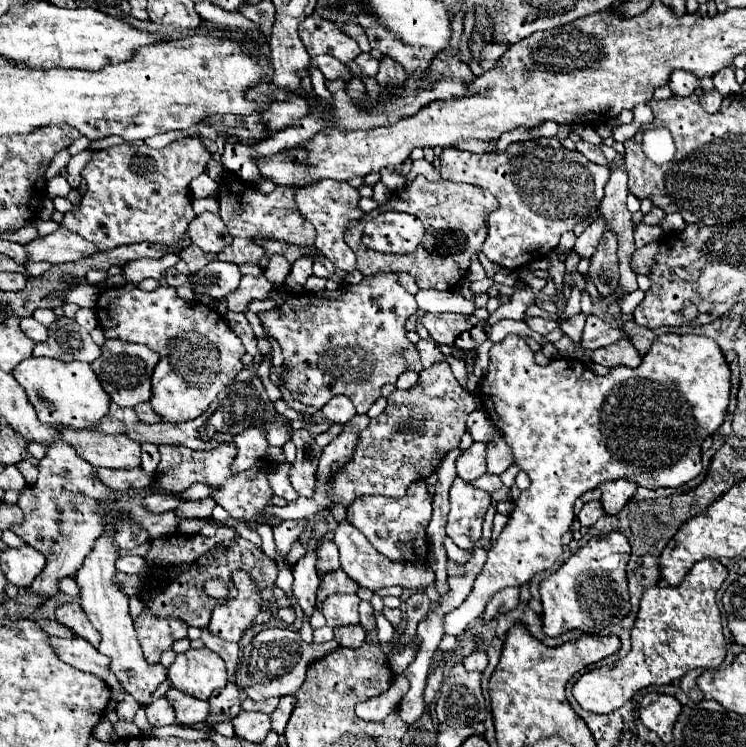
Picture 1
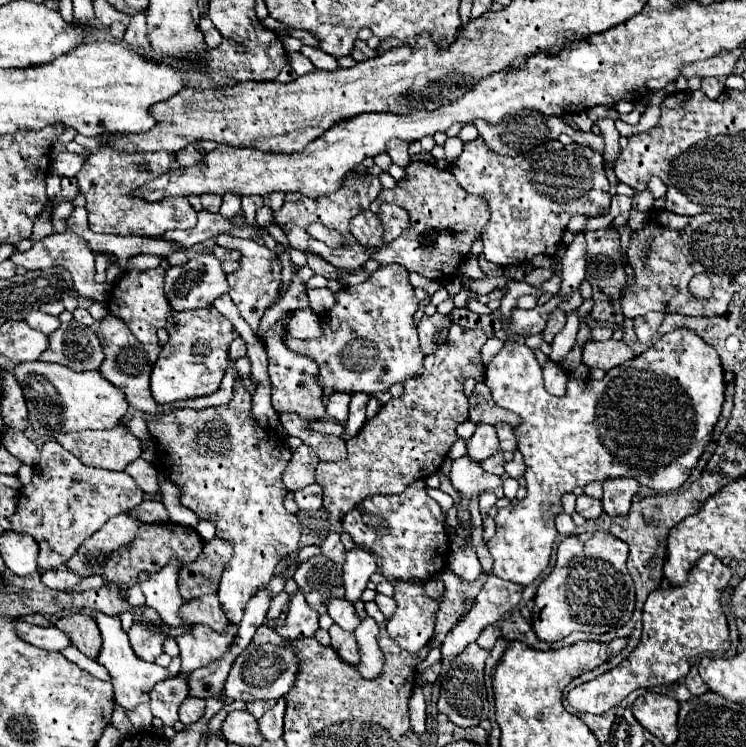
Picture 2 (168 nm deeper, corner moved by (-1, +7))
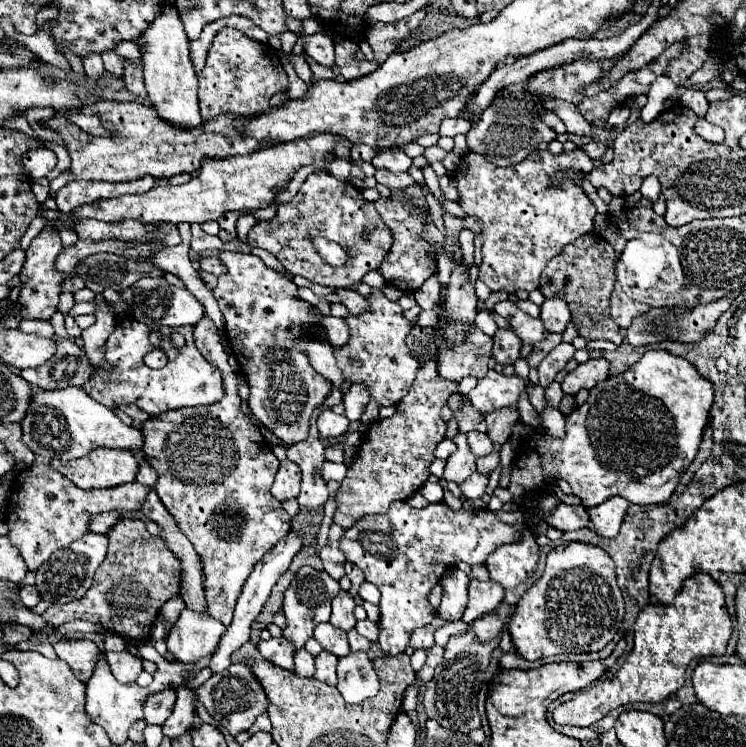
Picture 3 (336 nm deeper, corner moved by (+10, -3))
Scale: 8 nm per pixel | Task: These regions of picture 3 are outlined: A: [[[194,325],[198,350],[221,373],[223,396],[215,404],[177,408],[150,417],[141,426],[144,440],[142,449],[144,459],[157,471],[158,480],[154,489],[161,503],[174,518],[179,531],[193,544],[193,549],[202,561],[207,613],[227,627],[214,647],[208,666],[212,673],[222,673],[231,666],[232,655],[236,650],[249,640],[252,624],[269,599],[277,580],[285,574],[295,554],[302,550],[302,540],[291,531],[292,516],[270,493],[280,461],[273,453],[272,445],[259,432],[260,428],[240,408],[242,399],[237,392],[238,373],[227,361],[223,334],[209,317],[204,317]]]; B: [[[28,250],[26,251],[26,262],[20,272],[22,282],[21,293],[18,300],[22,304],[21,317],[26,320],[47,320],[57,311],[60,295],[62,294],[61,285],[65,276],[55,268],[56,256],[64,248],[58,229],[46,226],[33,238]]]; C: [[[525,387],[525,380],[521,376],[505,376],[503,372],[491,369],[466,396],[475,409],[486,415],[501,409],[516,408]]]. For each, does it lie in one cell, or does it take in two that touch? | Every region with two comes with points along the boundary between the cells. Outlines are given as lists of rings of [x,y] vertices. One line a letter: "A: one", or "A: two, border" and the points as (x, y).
A: two, border (290, 530), (248, 574), (235, 602), (228, 627)
B: one
C: one

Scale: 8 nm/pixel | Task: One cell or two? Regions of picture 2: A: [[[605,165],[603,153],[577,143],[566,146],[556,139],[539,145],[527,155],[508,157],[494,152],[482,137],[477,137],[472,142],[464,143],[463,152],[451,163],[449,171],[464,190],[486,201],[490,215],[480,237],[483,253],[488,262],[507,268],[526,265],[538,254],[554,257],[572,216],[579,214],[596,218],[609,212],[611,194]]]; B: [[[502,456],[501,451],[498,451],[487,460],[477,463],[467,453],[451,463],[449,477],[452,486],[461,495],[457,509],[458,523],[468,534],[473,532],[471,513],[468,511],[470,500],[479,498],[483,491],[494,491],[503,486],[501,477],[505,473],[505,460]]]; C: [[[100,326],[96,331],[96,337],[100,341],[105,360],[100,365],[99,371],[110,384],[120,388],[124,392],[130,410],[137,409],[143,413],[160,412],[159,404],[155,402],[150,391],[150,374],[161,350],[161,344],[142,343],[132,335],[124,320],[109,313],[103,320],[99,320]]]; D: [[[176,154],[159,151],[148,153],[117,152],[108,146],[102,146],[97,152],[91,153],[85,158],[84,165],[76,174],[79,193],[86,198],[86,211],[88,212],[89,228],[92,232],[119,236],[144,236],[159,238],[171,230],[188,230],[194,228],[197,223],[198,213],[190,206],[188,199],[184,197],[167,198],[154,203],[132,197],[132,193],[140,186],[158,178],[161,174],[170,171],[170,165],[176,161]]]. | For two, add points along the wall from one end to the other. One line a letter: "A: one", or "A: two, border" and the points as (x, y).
A: one
B: two, border (478, 463), (486, 471), (501, 476)
C: one
D: one

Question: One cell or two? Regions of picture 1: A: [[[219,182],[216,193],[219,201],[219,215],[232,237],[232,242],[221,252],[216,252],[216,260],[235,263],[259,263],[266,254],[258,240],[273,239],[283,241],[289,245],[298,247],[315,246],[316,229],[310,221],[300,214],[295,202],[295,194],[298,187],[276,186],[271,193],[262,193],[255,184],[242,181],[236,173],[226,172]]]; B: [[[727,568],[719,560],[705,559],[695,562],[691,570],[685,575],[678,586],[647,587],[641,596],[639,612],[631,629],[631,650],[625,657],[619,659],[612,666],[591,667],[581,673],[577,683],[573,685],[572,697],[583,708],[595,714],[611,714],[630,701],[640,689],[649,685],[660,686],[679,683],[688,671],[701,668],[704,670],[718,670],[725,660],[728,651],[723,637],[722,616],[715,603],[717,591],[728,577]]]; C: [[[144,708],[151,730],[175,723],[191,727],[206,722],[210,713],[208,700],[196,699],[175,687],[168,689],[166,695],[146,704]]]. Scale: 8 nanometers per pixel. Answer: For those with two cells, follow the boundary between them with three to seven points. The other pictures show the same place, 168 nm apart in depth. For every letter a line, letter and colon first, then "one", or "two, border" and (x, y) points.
A: one
B: one
C: two, border (164, 696), (173, 709), (176, 722)

